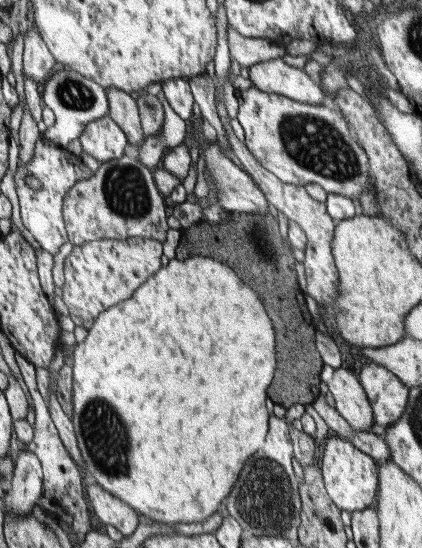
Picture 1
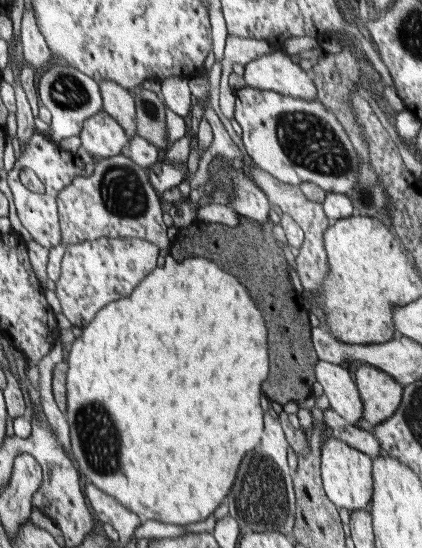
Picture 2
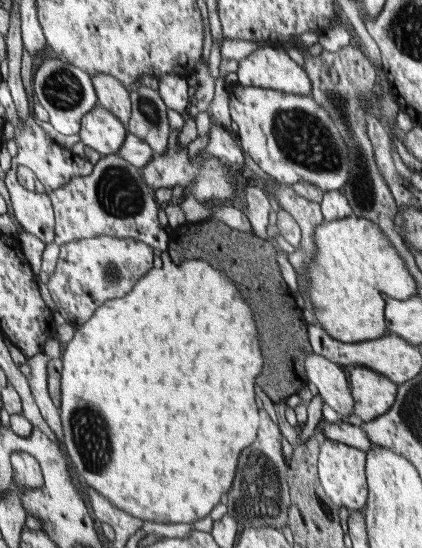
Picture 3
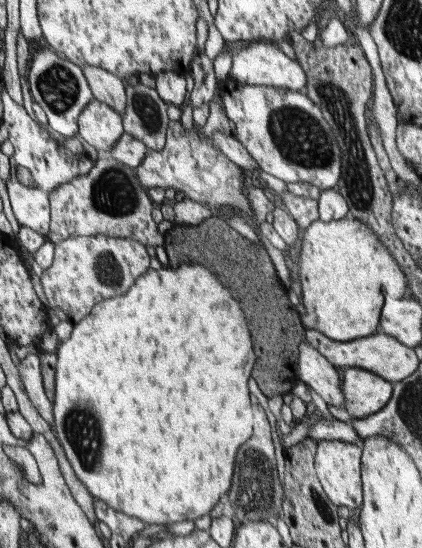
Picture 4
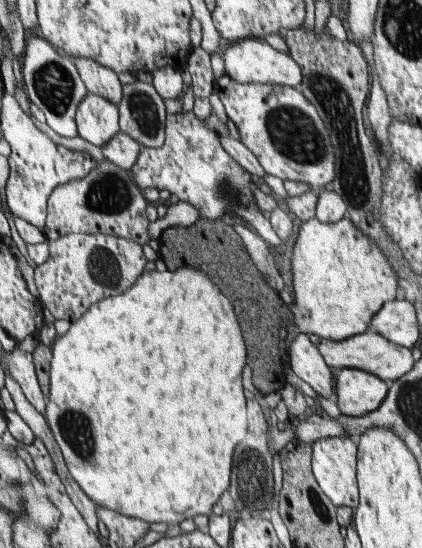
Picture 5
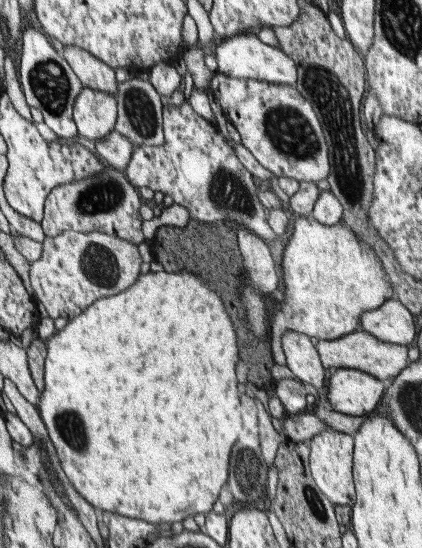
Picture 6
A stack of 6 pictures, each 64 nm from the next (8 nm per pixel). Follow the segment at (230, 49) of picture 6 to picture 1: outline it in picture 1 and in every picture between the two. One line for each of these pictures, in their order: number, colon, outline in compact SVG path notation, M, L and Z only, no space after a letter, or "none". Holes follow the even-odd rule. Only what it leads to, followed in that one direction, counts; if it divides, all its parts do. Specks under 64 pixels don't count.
1: M281 58L249 66L249 82L253 84L253 88L263 90L267 94L279 94L283 98L313 106L323 104L321 86L313 84L301 68L293 68L285 64Z
2: M267 52L243 64L243 82L249 88L257 90L271 90L279 96L291 96L299 100L313 100L315 98L315 82L289 60L285 52Z
3: M261 44L257 50L237 60L235 74L237 84L249 88L267 88L301 96L309 96L311 92L307 72L285 54L285 48Z
4: M257 40L257 42L251 42L249 46L239 48L237 52L231 50L229 54L231 54L229 76L237 84L243 84L243 86L275 86L275 88L289 88L295 92L303 92L303 88L307 86L307 76L305 76L303 68L299 66L299 62L289 60L273 44L265 44L263 40Z
5: M237 38L233 40L235 44L227 46L221 52L223 58L223 72L231 80L237 82L259 82L259 84L277 84L277 86L299 86L303 80L301 66L283 52L277 52L273 46L263 42L261 38Z

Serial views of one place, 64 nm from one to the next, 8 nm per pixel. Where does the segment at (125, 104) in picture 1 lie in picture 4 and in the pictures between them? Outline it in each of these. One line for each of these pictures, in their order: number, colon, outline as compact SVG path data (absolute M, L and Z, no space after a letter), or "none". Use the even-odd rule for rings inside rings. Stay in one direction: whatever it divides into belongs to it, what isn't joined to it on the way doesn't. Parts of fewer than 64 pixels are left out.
2: M101 80L99 86L99 98L101 98L101 112L115 118L127 136L135 136L135 100L129 96L129 90L119 86L113 80Z
3: M95 72L89 76L91 76L97 104L101 108L105 108L107 112L111 112L113 116L119 116L119 122L123 122L123 126L127 126L127 118L131 114L127 86L123 86L121 80L113 78L111 74L105 74L105 72Z
4: M79 64L79 66L91 88L93 100L101 100L111 110L123 114L123 108L127 102L127 92L125 92L127 84L121 84L119 76L107 72L99 66L93 66L93 64Z

